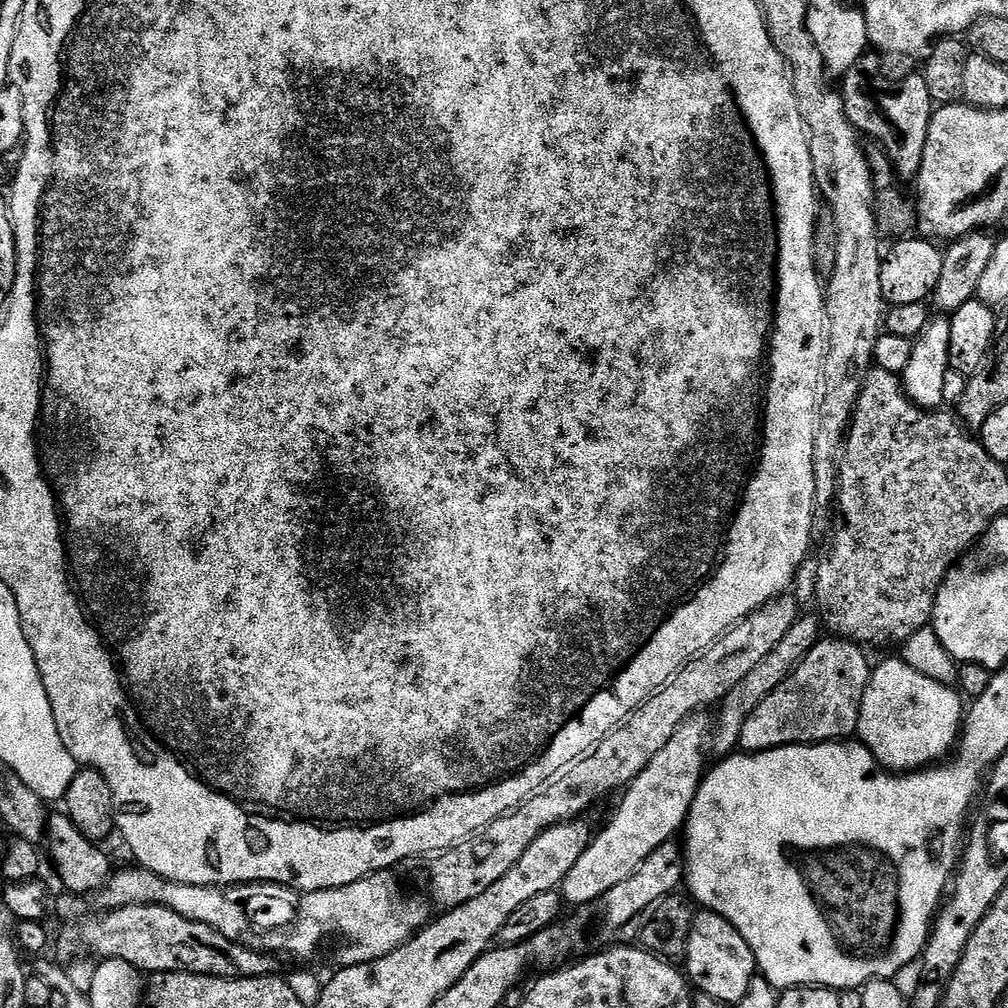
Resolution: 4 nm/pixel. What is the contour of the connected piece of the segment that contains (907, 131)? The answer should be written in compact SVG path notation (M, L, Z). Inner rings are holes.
M865 54L842 78L842 84L844 84L842 95L846 106L846 118L850 118L850 122L857 132L865 137L872 136L868 138L882 146L882 150L890 158L890 162L901 181L912 182L920 174L922 154L926 150L926 134L930 130L934 111L930 90L926 90L923 75L904 76L901 80L895 80L894 77L888 76L883 62L879 60L881 57L872 55L876 54Z

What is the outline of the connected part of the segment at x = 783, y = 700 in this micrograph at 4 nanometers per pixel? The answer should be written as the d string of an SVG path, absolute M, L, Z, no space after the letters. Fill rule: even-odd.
M843 638L821 639L806 654L806 658L796 669L746 718L746 726L742 726L740 748L745 753L765 752L771 748L785 748L791 744L827 744L829 742L844 742L856 736L858 718L862 710L862 694L866 694L868 679L872 676L873 665L868 664L868 656L863 647L853 640Z

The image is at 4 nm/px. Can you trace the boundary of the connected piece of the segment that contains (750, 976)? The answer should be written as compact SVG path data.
M707 910L696 913L684 960L688 964L686 975L695 991L725 1006L735 1006L742 1002L742 998L746 998L746 990L750 990L750 982L758 975L756 959L750 946L746 946L746 938L742 938L742 934L738 934L738 930L734 930L726 918Z

